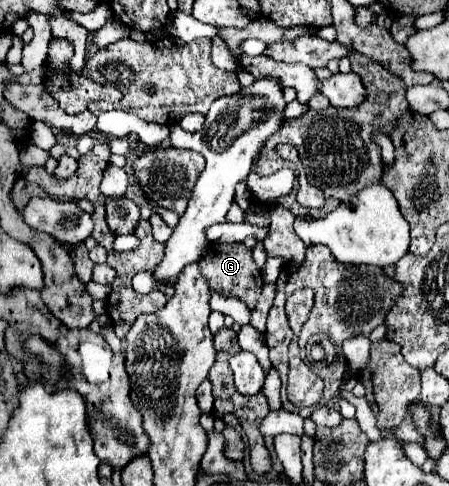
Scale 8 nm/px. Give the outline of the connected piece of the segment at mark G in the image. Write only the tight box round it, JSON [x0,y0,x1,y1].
[200,243,262,309]

